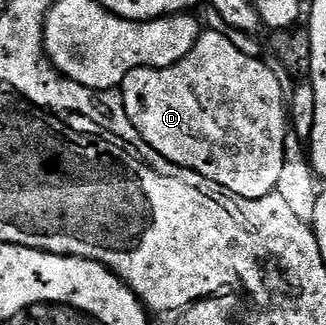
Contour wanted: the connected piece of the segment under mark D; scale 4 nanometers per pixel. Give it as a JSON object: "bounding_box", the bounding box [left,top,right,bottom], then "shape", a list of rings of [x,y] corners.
{"bounding_box":[120,31,288,200],"shape":[[[203,31],[199,35],[197,42],[192,46],[192,50],[188,50],[188,54],[184,54],[184,58],[180,58],[180,62],[176,62],[172,66],[132,70],[122,79],[120,85],[122,101],[132,126],[136,126],[140,138],[144,138],[144,142],[148,142],[148,146],[152,146],[152,150],[156,150],[156,154],[160,154],[168,162],[178,164],[182,168],[192,170],[196,174],[216,182],[224,190],[231,192],[233,196],[242,196],[245,200],[259,200],[277,189],[280,182],[280,170],[284,170],[284,142],[288,131],[288,96],[287,93],[280,90],[278,76],[272,74],[272,70],[268,70],[265,59],[260,58],[260,60],[257,60],[256,57],[249,56],[246,52],[241,52],[225,36],[227,33],[225,31],[222,32]]]}

